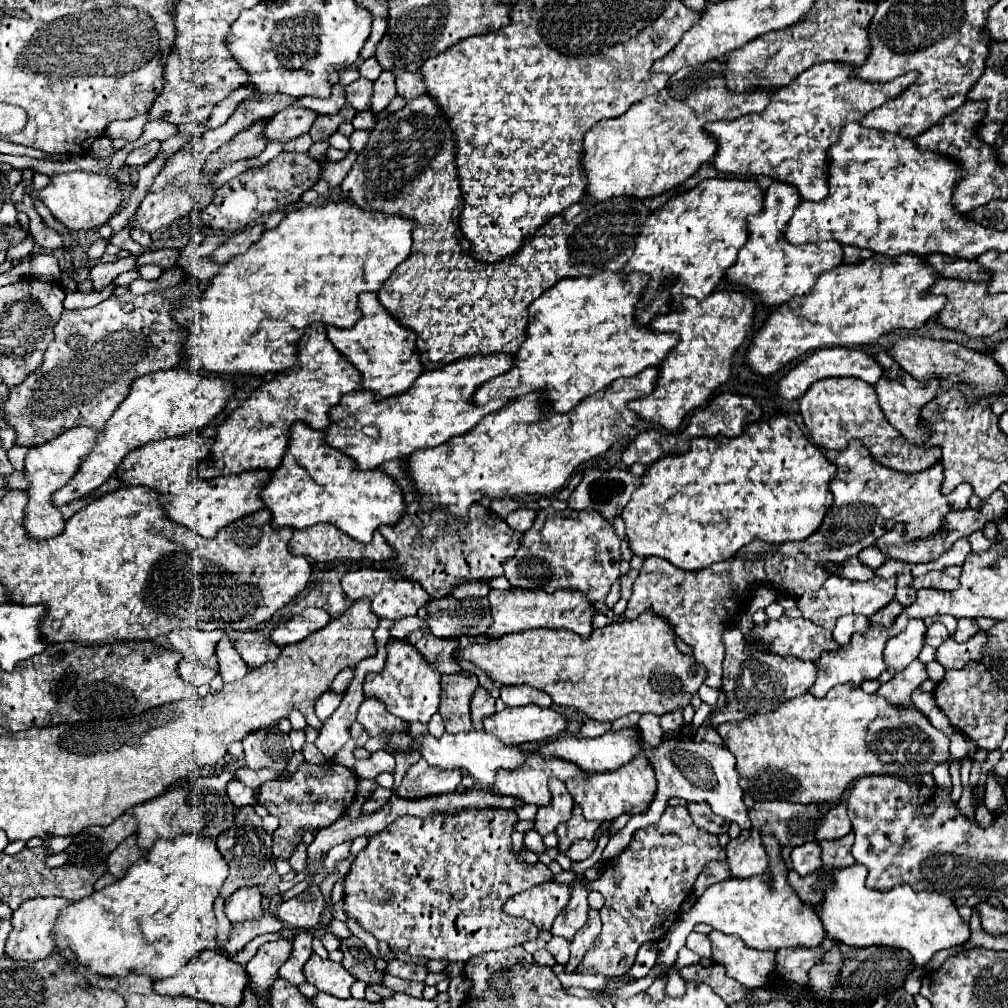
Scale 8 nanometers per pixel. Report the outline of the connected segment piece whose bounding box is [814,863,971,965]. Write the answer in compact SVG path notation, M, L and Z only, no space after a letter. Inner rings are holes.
M850 865L842 869L818 871L818 887L822 889L822 901L814 905L828 937L850 945L870 947L884 945L906 949L918 965L924 965L936 951L962 945L970 939L969 923L964 923L948 895L930 891L914 891L910 885L896 885L890 891L870 889L866 885L868 869L864 865Z

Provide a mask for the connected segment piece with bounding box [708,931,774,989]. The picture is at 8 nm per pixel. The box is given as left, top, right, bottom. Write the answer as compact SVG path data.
M712 931L708 937L714 945L712 961L722 965L728 977L736 979L746 989L764 987L768 983L768 975L774 971L772 951L752 951L734 935L724 935L720 931Z

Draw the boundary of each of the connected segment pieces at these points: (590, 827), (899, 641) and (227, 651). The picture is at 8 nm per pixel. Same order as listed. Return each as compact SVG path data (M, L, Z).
M574 805L572 809L572 817L570 821L562 823L558 829L556 829L556 835L560 837L560 845L558 845L558 853L564 855L568 851L568 847L572 845L572 841L576 839L592 839L598 831L600 823L592 823L584 817L582 813L582 807L580 805Z
M910 619L900 635L888 639L884 649L884 661L890 675L900 673L904 667L908 667L908 663L912 663L918 657L924 645L924 633L926 627L922 619Z
M224 635L222 641L216 645L216 657L220 665L220 675L224 683L236 681L246 673L246 663L240 659L240 655L234 651L234 643Z

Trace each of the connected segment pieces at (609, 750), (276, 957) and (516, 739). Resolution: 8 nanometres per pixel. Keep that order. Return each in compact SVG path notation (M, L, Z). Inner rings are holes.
M622 729L622 731L608 731L602 737L586 739L586 737L574 737L570 733L562 733L550 743L544 743L538 747L538 753L544 757L560 757L566 761L576 763L584 771L614 771L628 763L638 753L638 741L642 739L638 729Z
M280 937L278 941L264 943L252 957L252 961L246 965L246 973L250 975L256 991L262 997L266 997L268 987L278 977L278 969L284 961L288 961L288 955L292 955L292 939Z
M522 705L522 707L506 707L492 717L484 717L484 731L496 735L506 745L520 745L526 741L542 741L546 737L558 735L566 727L566 719L554 709L542 709L538 705Z

